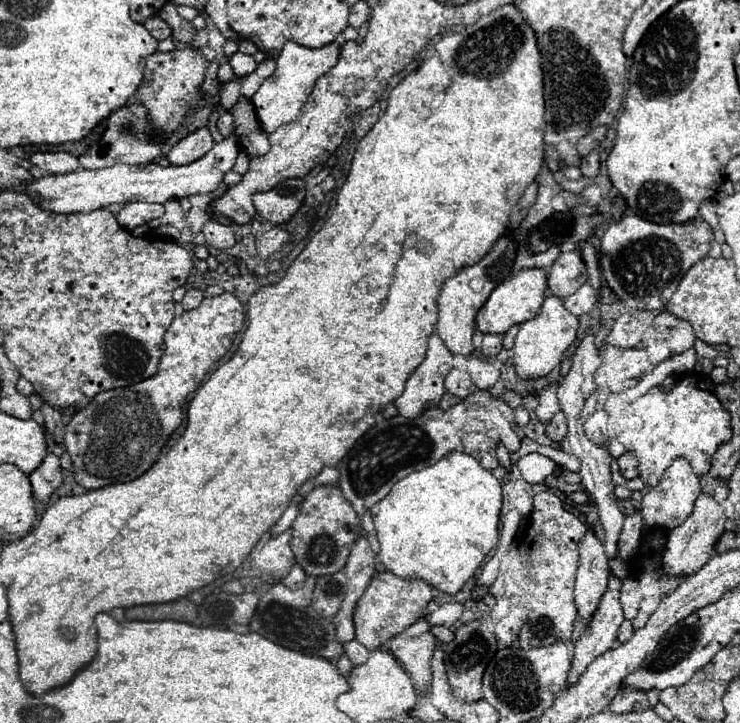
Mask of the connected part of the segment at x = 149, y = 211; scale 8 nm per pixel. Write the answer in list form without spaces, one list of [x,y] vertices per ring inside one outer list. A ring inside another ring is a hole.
[[[129,202],[123,206],[123,210],[117,214],[117,222],[127,228],[133,230],[137,226],[147,224],[149,220],[155,220],[163,214],[163,204],[149,204],[149,202]]]

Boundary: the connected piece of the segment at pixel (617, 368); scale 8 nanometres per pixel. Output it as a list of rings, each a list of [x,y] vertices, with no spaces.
[[[605,346],[601,356],[603,356],[601,370],[611,382],[623,382],[627,378],[641,378],[653,370],[653,366],[649,366],[649,358],[645,358],[645,350],[637,350],[637,348],[621,350],[621,348]]]

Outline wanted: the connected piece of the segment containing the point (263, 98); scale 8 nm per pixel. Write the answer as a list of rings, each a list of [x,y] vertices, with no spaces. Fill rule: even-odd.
[[[293,40],[285,42],[283,50],[277,56],[277,70],[269,78],[263,80],[261,88],[253,96],[253,104],[257,106],[257,116],[263,124],[263,128],[267,132],[273,132],[281,124],[297,120],[301,116],[303,104],[307,102],[307,98],[313,90],[315,80],[319,76],[327,74],[337,62],[339,62],[339,42],[337,40],[333,40],[325,46],[317,46],[317,48],[301,46]]]

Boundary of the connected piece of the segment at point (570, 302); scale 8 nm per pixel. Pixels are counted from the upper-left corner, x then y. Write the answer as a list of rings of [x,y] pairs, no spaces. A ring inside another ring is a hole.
[[[583,284],[575,294],[571,294],[567,300],[565,300],[565,306],[569,312],[573,312],[575,316],[581,316],[581,314],[587,314],[593,310],[593,306],[599,302],[599,296],[597,296],[597,290],[593,284]]]

